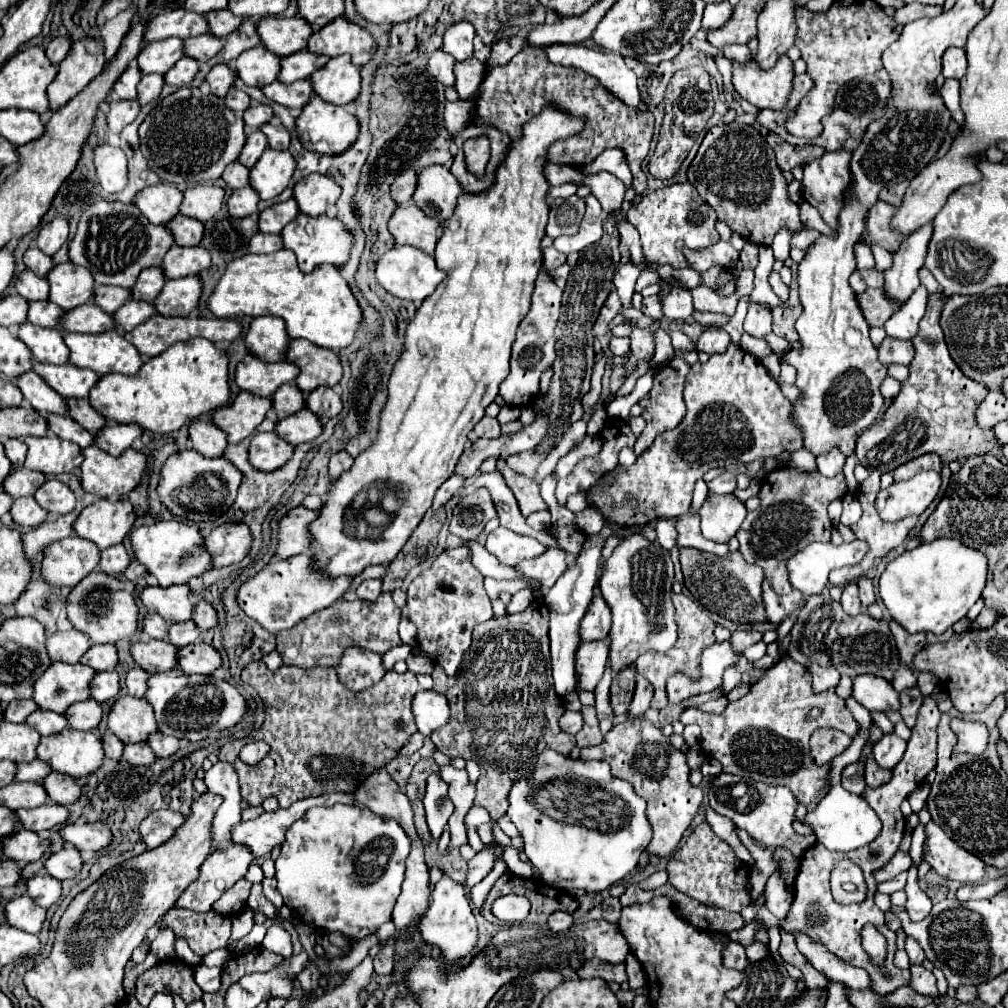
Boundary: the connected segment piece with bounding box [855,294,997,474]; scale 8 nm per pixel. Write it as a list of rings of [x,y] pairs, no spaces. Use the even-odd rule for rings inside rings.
[[[941,294],[929,296],[927,312],[919,324],[919,334],[911,340],[915,358],[909,364],[909,380],[903,382],[903,388],[887,408],[883,422],[873,424],[859,436],[855,454],[859,464],[867,470],[877,470],[881,474],[891,472],[927,452],[939,454],[943,462],[961,462],[969,456],[985,454],[997,444],[993,429],[979,428],[975,418],[975,408],[985,400],[989,388],[967,378],[949,356],[943,330],[939,326],[939,310],[943,308],[943,302],[945,296]]]

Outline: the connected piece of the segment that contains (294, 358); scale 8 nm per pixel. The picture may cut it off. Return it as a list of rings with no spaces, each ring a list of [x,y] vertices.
[[[291,340],[285,350],[285,360],[299,366],[295,384],[303,394],[309,394],[317,386],[335,386],[343,376],[339,356],[307,340]]]

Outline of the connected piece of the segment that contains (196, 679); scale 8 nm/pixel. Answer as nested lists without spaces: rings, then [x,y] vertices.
[[[173,668],[169,672],[161,672],[161,674],[153,674],[147,680],[147,694],[145,700],[153,706],[155,710],[155,720],[159,726],[161,734],[171,734],[175,738],[187,738],[187,740],[205,740],[209,734],[225,730],[235,726],[245,714],[247,714],[247,702],[243,700],[243,696],[237,692],[235,686],[231,686],[225,680],[215,680],[213,676],[201,676],[201,674],[183,674],[183,670]]]

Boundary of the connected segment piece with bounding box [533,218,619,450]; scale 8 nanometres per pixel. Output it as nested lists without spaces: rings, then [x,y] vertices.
[[[609,218],[603,224],[603,238],[595,242],[595,246],[587,246],[583,254],[579,254],[577,266],[571,268],[567,286],[563,290],[563,318],[559,318],[555,336],[557,336],[557,360],[553,362],[553,378],[549,392],[535,402],[533,410],[539,410],[539,406],[551,406],[551,430],[547,438],[537,446],[539,450],[551,448],[553,446],[553,432],[565,432],[569,426],[571,416],[577,416],[581,420],[583,416],[583,394],[589,392],[591,388],[591,374],[595,366],[595,352],[593,352],[593,322],[599,316],[599,310],[603,302],[607,300],[609,292],[613,290],[613,272],[619,266],[619,232],[615,222]]]

